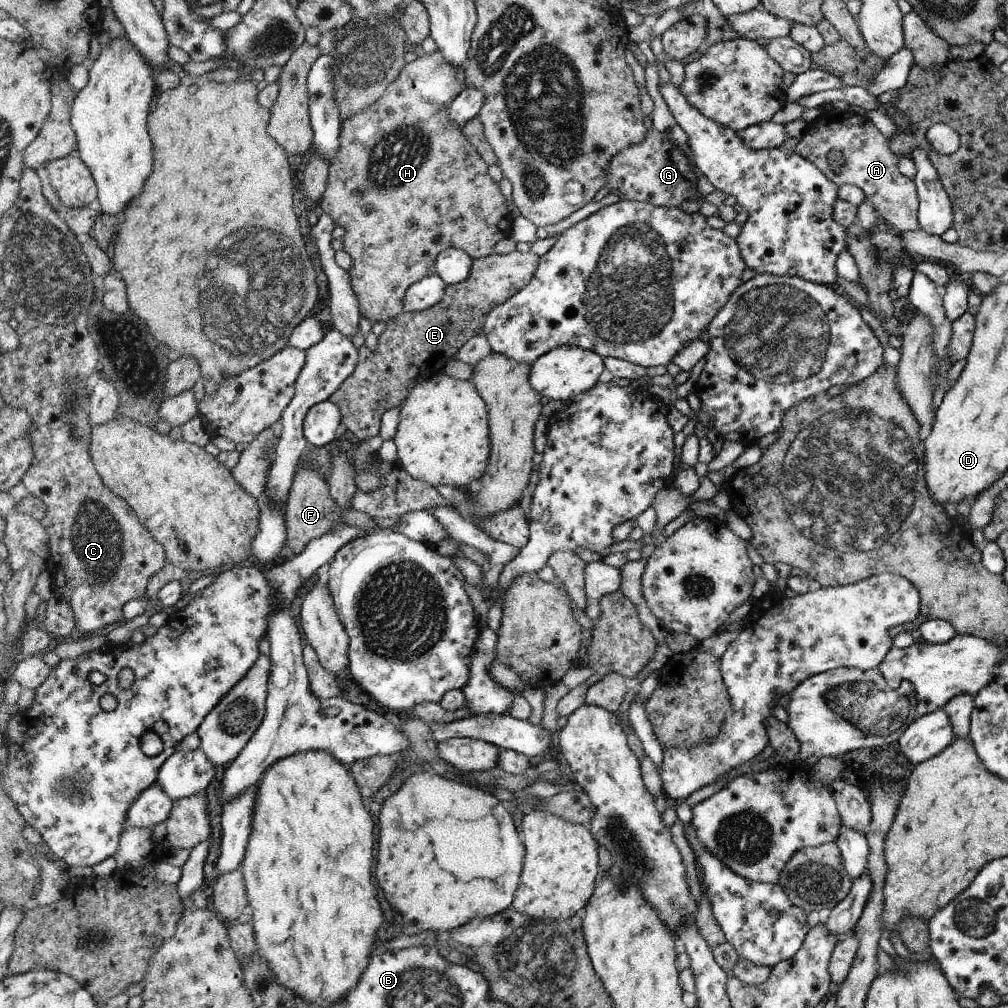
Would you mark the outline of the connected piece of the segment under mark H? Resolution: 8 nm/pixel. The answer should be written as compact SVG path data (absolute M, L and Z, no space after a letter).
M440 50L432 54L419 53L419 57L410 62L398 76L397 81L392 82L389 90L378 102L368 106L366 110L357 112L352 118L343 120L340 128L340 148L336 156L329 163L327 175L327 191L324 192L319 204L319 212L330 215L336 226L344 227L345 234L341 240L344 243L344 251L352 257L352 266L348 270L350 284L359 304L359 312L362 317L367 318L372 325L376 322L392 324L394 318L404 313L405 294L422 278L435 274L437 258L447 249L458 248L464 250L473 260L485 258L493 254L495 245L502 239L509 237L512 227L513 216L508 212L506 198L502 196L498 184L488 176L488 164L478 155L477 150L466 140L458 124L450 122L449 107L454 98L461 94L465 82L465 68L458 68L450 62L446 62Z

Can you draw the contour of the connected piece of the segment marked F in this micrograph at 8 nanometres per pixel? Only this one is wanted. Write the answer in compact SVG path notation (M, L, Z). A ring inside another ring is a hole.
M302 463L298 464L296 474L292 480L292 486L285 501L286 529L288 546L295 555L304 551L314 538L324 536L337 524L345 523L354 528L378 528L374 520L368 514L349 508L340 508L338 502L330 495L329 484L324 474L316 468L305 468Z

